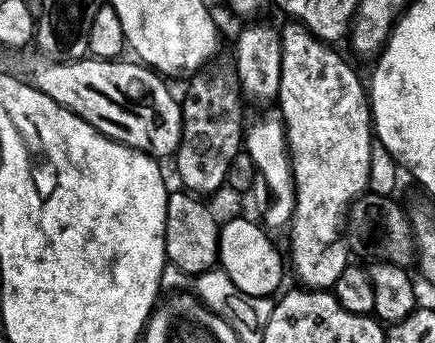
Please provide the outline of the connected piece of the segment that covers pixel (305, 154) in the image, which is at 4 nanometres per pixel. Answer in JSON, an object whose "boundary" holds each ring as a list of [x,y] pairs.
{"boundary":[[[291,20],[286,23],[287,27],[279,30],[279,40],[281,42],[281,88],[277,99],[277,113],[283,119],[283,127],[285,128],[285,136],[287,137],[287,152],[291,156],[291,175],[293,176],[293,184],[295,185],[295,207],[291,213],[289,223],[289,231],[291,230],[291,260],[289,256],[289,266],[295,269],[295,274],[300,278],[304,287],[312,290],[330,291],[335,285],[337,276],[341,276],[341,272],[345,272],[345,268],[349,264],[349,242],[345,237],[345,227],[349,222],[349,214],[351,205],[368,193],[370,184],[370,158],[373,147],[373,127],[371,125],[371,103],[369,101],[369,90],[359,79],[359,74],[338,54],[334,45],[322,42],[321,39],[315,38],[306,28],[299,22]]]}

